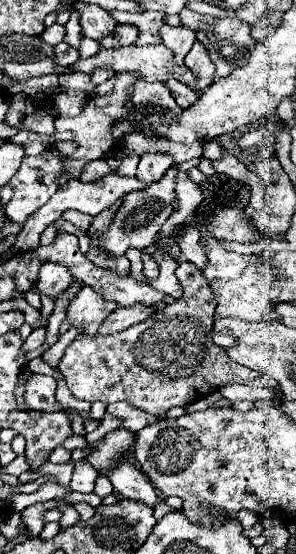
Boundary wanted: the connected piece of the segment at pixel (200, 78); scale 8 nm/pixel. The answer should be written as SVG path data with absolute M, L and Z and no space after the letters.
M195 42L189 54L185 56L185 66L195 74L195 84L197 84L197 94L205 92L209 84L213 84L215 78L215 66L209 60L207 48L201 42Z

